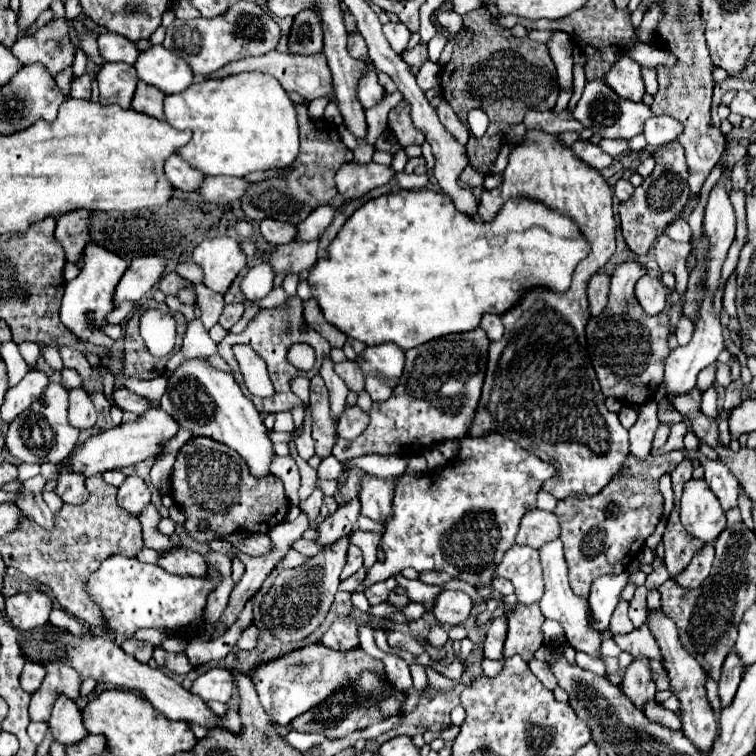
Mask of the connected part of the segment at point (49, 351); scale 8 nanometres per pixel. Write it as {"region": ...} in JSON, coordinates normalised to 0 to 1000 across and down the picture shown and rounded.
{"region":[[[62,459],[56,466],[60,478],[73,489],[82,491],[85,487],[78,464],[73,459]]]}

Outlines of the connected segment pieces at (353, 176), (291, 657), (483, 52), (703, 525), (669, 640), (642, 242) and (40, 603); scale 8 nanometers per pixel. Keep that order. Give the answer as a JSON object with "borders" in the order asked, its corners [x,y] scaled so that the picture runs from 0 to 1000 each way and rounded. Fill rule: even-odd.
{"borders":[[[[466,213],[450,221],[450,226],[444,229],[444,245],[452,261],[458,266],[466,266],[484,258],[489,250],[503,247],[505,242],[513,242],[519,231],[521,226],[511,218],[500,218],[500,216],[476,218]]],[[[415,851],[397,861],[386,861],[365,874],[344,880],[336,890],[336,906],[354,948],[368,959],[384,959],[389,948],[413,938],[418,930],[423,930],[423,925],[431,925],[439,914],[444,914],[444,909],[468,906],[481,885],[497,888],[503,896],[508,896],[505,874],[487,869],[481,861],[452,864],[434,858],[426,851]]],[[[630,12],[614,20],[614,36],[627,41],[627,54],[619,62],[603,62],[593,86],[585,89],[582,115],[585,128],[595,136],[611,163],[624,144],[638,144],[646,157],[646,173],[638,184],[622,176],[619,184],[619,210],[622,218],[638,231],[648,229],[648,218],[661,202],[661,184],[667,171],[690,163],[696,147],[725,147],[738,131],[738,102],[735,89],[720,57],[704,52],[683,52],[667,44],[675,38],[656,30],[646,12]]],[[[931,634],[907,639],[899,663],[899,687],[905,700],[931,718],[944,718],[960,697],[960,681],[952,663],[942,655]]],[[[857,806],[854,811],[854,821],[860,829],[862,843],[868,845],[873,864],[876,864],[876,880],[881,885],[884,901],[886,901],[886,914],[892,917],[892,922],[899,930],[899,951],[902,951],[902,967],[905,972],[918,983],[918,988],[923,993],[929,993],[931,999],[939,996],[944,978],[950,975],[950,951],[939,935],[937,919],[934,919],[934,888],[929,885],[929,880],[921,874],[921,869],[915,864],[910,864],[897,843],[897,832],[894,824],[878,811],[878,808],[862,808]]],[[[897,187],[881,189],[876,194],[870,194],[862,202],[868,221],[860,229],[860,234],[852,237],[852,242],[847,247],[841,247],[839,258],[820,269],[817,282],[820,282],[820,292],[823,292],[823,311],[831,321],[831,327],[841,335],[841,337],[852,337],[868,319],[870,311],[878,308],[881,298],[892,290],[899,287],[907,266],[910,266],[910,218],[907,218],[907,208],[905,208],[905,197]]],[[[56,782],[21,784],[16,790],[8,790],[5,803],[16,827],[26,835],[37,835],[42,829],[53,829],[53,824],[63,824],[69,792]]]]}

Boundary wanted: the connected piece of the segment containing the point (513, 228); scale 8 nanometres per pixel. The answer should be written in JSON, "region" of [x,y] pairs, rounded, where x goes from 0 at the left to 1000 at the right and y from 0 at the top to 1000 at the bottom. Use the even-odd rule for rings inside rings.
{"region":[[[569,250],[529,255],[534,261],[529,279],[513,274],[513,258],[471,276],[437,321],[437,343],[418,345],[407,366],[431,425],[463,448],[481,451],[484,456],[519,451],[537,464],[577,446],[624,438],[635,430],[640,414],[664,417],[709,380],[746,388],[754,380],[759,353],[780,329],[780,321],[757,287],[720,274],[720,269],[701,261],[672,263],[653,290],[640,295],[635,287],[619,287],[606,279],[601,266],[587,255]]]}

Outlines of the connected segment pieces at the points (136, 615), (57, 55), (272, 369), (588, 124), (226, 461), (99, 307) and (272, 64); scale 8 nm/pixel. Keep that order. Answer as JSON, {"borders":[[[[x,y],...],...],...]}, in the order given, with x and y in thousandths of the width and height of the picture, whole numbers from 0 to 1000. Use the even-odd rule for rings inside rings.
{"borders":[[[[146,734],[116,763],[111,779],[132,803],[140,832],[177,840],[188,829],[217,829],[235,840],[254,840],[270,827],[270,806],[286,771],[278,763],[230,761],[209,747],[188,745],[180,737]]],[[[69,25],[45,46],[29,46],[16,70],[29,86],[58,83],[69,99],[77,99],[98,83],[101,62],[93,54],[87,25]]],[[[381,396],[378,406],[368,406],[368,409],[347,409],[347,411],[341,411],[339,419],[328,427],[328,433],[325,433],[317,443],[307,443],[307,440],[304,440],[304,443],[299,443],[299,446],[294,448],[294,454],[288,456],[291,470],[294,470],[294,472],[302,478],[302,483],[307,485],[307,496],[310,496],[312,507],[320,512],[323,522],[333,529],[333,533],[339,536],[341,544],[349,544],[349,546],[368,546],[368,544],[384,544],[386,538],[399,536],[399,530],[386,520],[384,507],[381,507],[381,499],[392,499],[394,493],[402,496],[402,499],[421,496],[429,470],[437,467],[437,456],[434,456],[434,451],[431,451],[423,440],[418,440],[415,435],[397,438],[397,430],[399,430],[399,398],[397,398],[397,396]],[[381,430],[384,430],[384,438],[378,438]],[[315,454],[325,454],[325,456],[336,459],[336,462],[347,470],[347,475],[352,478],[357,501],[360,501],[362,515],[365,515],[365,520],[362,520],[360,525],[354,525],[354,528],[336,525],[328,519],[328,515],[323,512],[323,501],[320,501],[317,485],[315,485],[315,480],[310,478],[310,467],[307,467],[307,459],[315,456]],[[389,454],[407,454],[407,456],[415,462],[415,467],[418,467],[418,480],[415,480],[415,485],[413,485],[410,491],[397,491],[397,488],[392,488],[389,483],[381,480],[381,472],[378,472],[378,470],[381,470],[381,459],[389,456]]],[[[794,107],[775,110],[775,118],[759,144],[759,152],[775,171],[794,176],[799,184],[836,184],[839,179],[847,179],[852,173],[852,163],[862,155],[862,147],[852,136],[836,136],[815,128],[815,123],[807,120],[807,115],[799,107]]],[[[257,578],[241,594],[230,612],[228,660],[246,679],[246,702],[265,718],[280,716],[291,702],[312,705],[354,705],[360,697],[376,689],[384,663],[376,652],[376,642],[365,628],[339,634],[325,610],[296,586],[275,578]],[[272,689],[278,702],[262,705],[262,694]]],[[[116,321],[114,324],[114,329],[108,335],[108,356],[106,356],[106,364],[98,372],[90,372],[87,374],[85,393],[82,393],[82,409],[79,409],[82,427],[98,443],[103,443],[111,454],[135,456],[143,464],[148,462],[151,451],[146,446],[140,446],[132,433],[140,430],[140,417],[151,409],[148,406],[148,385],[153,382],[153,374],[164,364],[167,353],[169,353],[169,348],[159,337],[148,335],[146,329],[138,329],[138,327],[127,324],[127,321]]],[[[357,67],[354,73],[344,73],[344,75],[328,75],[328,78],[317,78],[312,83],[302,83],[299,89],[294,89],[291,94],[283,94],[280,99],[272,99],[270,104],[294,104],[302,99],[315,99],[315,97],[325,97],[325,94],[344,94],[344,97],[354,97],[360,102],[365,102],[370,107],[370,112],[376,115],[376,120],[392,120],[394,126],[405,128],[407,134],[421,131],[434,126],[439,131],[439,99],[431,83],[429,73],[386,73],[386,70],[370,70],[370,67]]]]}

